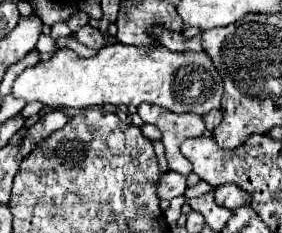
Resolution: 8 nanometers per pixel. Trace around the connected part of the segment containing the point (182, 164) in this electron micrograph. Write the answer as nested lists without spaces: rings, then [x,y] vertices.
[[[142,103],[138,107],[138,115],[144,123],[152,123],[162,131],[162,143],[166,149],[166,159],[170,165],[170,171],[176,171],[180,175],[192,173],[192,163],[180,153],[180,143],[188,137],[200,137],[204,133],[204,121],[200,115],[194,113],[172,113],[168,109]]]

